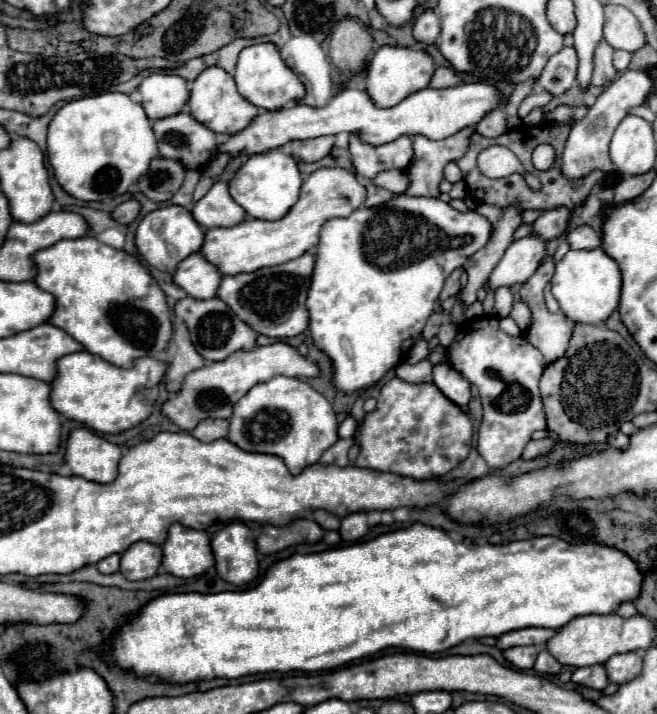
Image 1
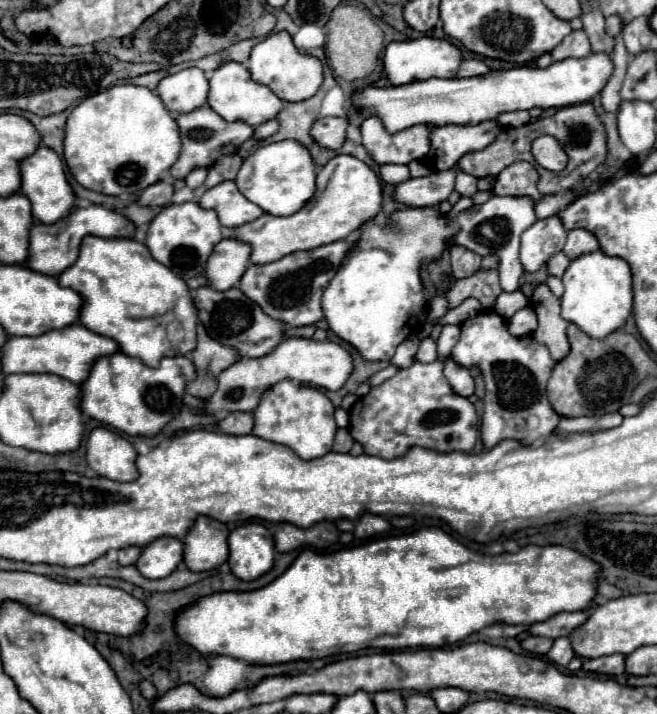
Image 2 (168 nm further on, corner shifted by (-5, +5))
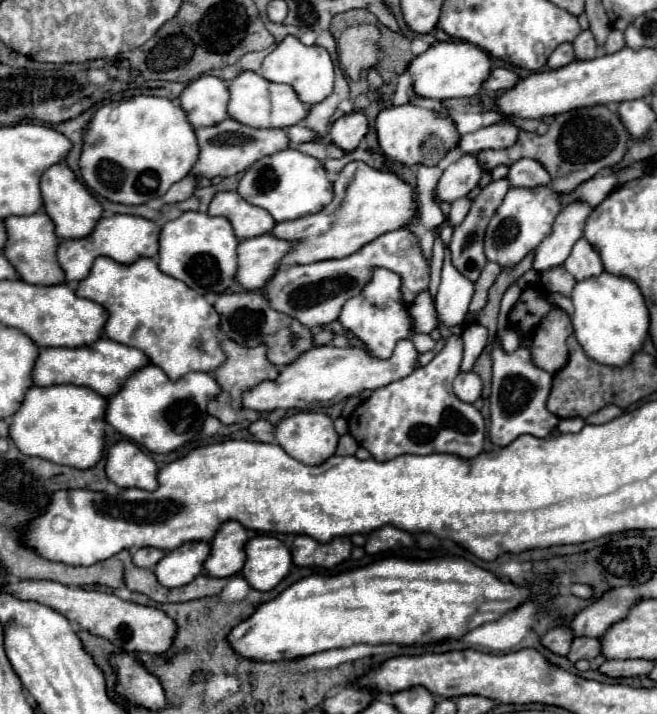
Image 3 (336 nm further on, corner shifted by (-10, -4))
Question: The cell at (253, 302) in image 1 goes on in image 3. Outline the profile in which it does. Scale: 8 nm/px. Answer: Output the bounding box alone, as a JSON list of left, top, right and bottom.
[264,229,430,329]

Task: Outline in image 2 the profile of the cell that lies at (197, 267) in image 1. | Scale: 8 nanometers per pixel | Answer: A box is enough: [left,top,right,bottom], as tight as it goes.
[205,238,251,290]

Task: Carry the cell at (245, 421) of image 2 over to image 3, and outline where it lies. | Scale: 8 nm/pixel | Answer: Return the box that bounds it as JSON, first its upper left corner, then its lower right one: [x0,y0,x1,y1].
[248,419,274,443]

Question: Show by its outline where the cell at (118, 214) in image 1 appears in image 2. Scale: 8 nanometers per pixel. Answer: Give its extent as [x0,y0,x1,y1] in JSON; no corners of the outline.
[139,182,173,208]

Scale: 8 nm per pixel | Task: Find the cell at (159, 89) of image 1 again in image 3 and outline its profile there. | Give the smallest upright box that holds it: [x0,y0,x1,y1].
[178,75,230,127]

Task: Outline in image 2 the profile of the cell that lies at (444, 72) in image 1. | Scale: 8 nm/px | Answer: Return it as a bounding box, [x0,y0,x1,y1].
[457,60,491,78]

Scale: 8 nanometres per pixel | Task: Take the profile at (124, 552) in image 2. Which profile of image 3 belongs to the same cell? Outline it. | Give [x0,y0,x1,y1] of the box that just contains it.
[132,549,164,569]

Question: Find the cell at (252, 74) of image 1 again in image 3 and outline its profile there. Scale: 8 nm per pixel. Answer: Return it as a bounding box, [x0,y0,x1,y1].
[258,35,334,105]

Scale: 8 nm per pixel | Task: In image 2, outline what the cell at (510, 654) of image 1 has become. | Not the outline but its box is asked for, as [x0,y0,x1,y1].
[521,636,553,656]

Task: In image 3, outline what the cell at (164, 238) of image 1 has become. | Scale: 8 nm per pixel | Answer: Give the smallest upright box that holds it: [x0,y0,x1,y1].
[158,211,238,293]

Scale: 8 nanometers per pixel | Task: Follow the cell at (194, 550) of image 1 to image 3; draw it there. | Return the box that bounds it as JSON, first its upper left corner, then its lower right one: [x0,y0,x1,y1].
[204,521,248,577]

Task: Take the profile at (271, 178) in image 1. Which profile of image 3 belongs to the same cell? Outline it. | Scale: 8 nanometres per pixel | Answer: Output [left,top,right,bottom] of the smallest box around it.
[238,149,334,223]

